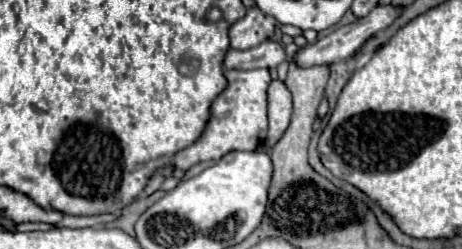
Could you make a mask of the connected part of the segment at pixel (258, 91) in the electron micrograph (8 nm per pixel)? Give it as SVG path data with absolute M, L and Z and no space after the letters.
M232 69L232 71L224 71L224 77L228 85L212 101L210 119L204 127L204 133L190 147L174 155L172 167L186 171L196 163L220 159L222 155L230 151L254 151L258 145L264 143L266 133L268 133L268 119L266 119L266 107L268 107L266 91L270 85L268 69L250 69L250 71Z

